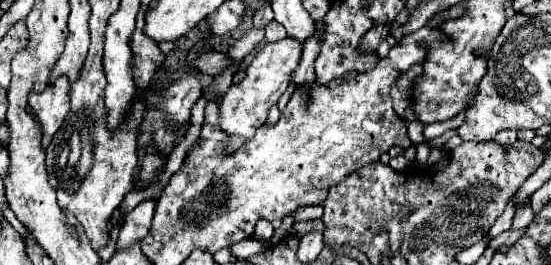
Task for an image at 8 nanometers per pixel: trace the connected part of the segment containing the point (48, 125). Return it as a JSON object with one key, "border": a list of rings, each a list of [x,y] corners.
{"border":[[[59,78],[53,86],[45,88],[41,94],[29,96],[29,106],[33,114],[39,120],[39,126],[43,130],[41,146],[47,148],[55,132],[61,128],[67,112],[69,112],[69,102],[67,102],[67,90],[71,88],[67,78]]]}

